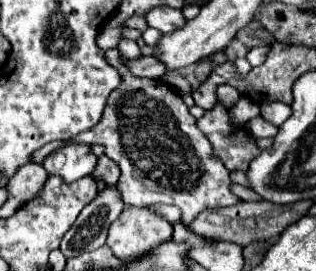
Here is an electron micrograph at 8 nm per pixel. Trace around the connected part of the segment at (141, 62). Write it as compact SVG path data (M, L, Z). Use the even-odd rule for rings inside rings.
M139 57L139 59L125 59L125 65L131 73L137 77L149 77L149 79L161 79L165 75L165 67L155 57Z

